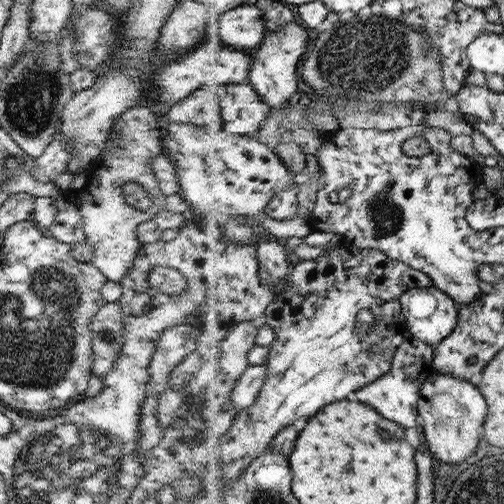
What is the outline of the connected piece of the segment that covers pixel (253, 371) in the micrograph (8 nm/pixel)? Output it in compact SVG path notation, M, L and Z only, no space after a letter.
M266 365L253 366L238 381L238 387L233 391L233 404L238 412L250 409L259 398L262 388L266 385L266 377L270 368Z

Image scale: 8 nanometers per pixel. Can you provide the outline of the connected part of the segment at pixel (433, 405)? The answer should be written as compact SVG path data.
M435 370L421 391L421 433L429 442L436 462L462 462L478 446L478 430L486 416L486 402L480 390L468 379L460 379L452 373Z

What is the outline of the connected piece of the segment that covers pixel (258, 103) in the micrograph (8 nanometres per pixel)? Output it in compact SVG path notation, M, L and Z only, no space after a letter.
M251 82L240 84L227 84L218 86L221 94L221 105L223 106L224 128L231 134L256 136L264 126L266 118L270 115L273 106L266 103L264 96L252 85Z

